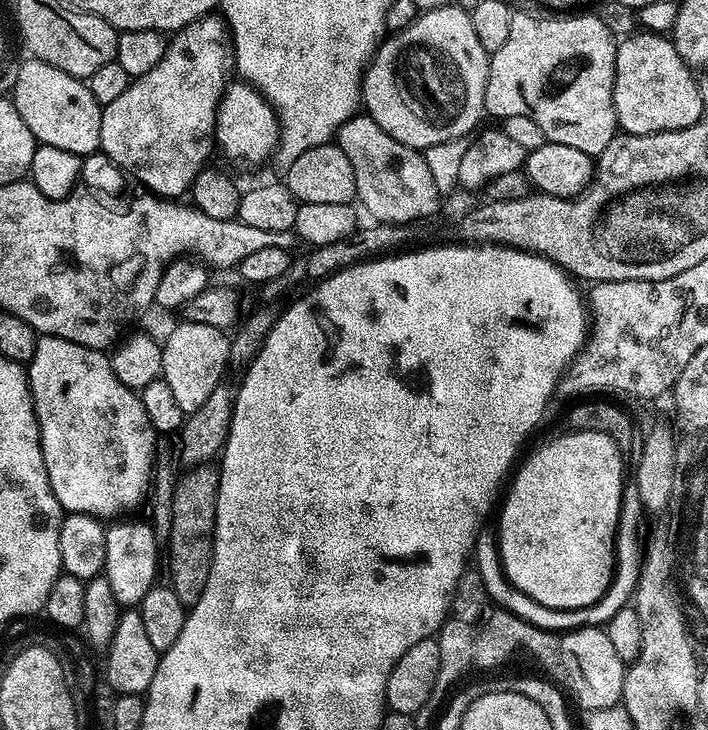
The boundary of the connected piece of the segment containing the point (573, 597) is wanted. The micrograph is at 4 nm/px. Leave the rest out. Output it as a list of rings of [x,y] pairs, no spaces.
[[[567,433],[544,444],[524,465],[500,512],[500,560],[508,581],[522,594],[547,608],[588,608],[604,597],[616,566],[616,533],[622,524],[625,457],[606,434]]]

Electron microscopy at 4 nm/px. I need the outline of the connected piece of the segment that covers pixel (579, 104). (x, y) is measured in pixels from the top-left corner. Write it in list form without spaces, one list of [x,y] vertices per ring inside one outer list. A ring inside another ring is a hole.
[[[513,11],[510,22],[510,35],[506,38],[506,43],[502,45],[502,50],[491,53],[488,61],[488,85],[486,86],[486,98],[484,99],[485,113],[490,117],[497,116],[529,116],[538,122],[538,130],[542,130],[545,141],[549,144],[561,144],[562,146],[574,146],[574,150],[582,150],[588,156],[597,158],[602,154],[602,150],[609,145],[610,140],[618,133],[616,123],[616,111],[614,110],[614,74],[616,73],[616,45],[611,30],[604,25],[599,15],[576,16],[580,14],[552,14],[549,20],[543,20],[540,16],[531,16],[528,12]]]

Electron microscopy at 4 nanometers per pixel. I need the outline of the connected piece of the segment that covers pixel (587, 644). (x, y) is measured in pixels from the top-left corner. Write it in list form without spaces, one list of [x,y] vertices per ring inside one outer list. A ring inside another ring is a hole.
[[[589,626],[565,631],[558,640],[558,664],[560,668],[564,667],[568,684],[584,710],[597,712],[603,708],[615,708],[621,703],[626,662],[618,658],[603,627]]]

